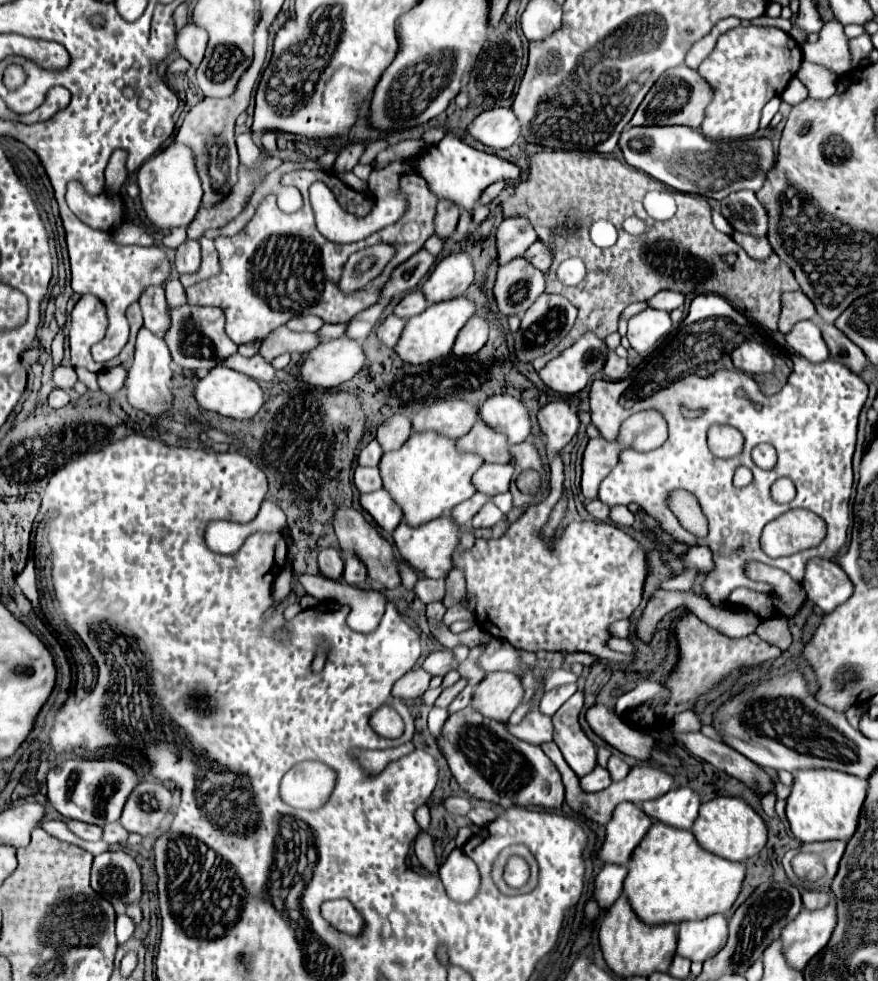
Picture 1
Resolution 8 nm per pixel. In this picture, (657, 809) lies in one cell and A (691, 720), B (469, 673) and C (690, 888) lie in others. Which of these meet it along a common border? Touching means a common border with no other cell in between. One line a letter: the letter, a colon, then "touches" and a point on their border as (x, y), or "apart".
A: apart
B: apart
C: touches (671, 826)

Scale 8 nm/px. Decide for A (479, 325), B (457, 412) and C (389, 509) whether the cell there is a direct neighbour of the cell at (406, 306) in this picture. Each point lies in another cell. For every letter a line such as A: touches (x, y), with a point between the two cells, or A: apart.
A: apart
B: apart
C: apart

